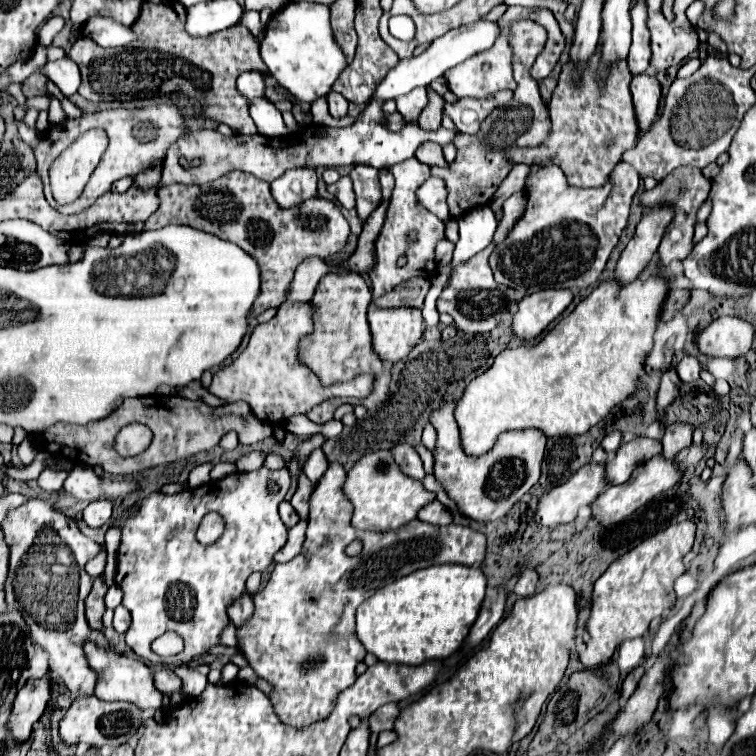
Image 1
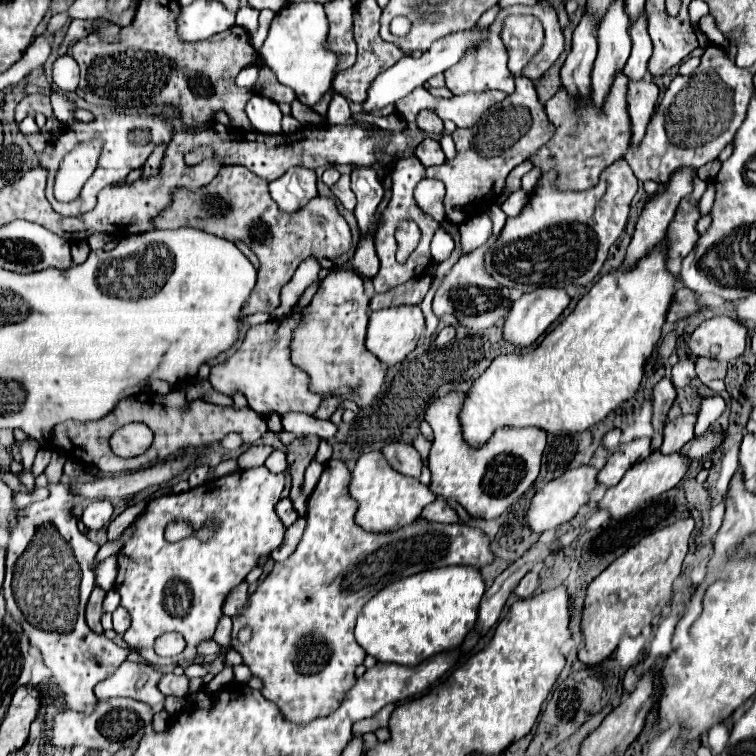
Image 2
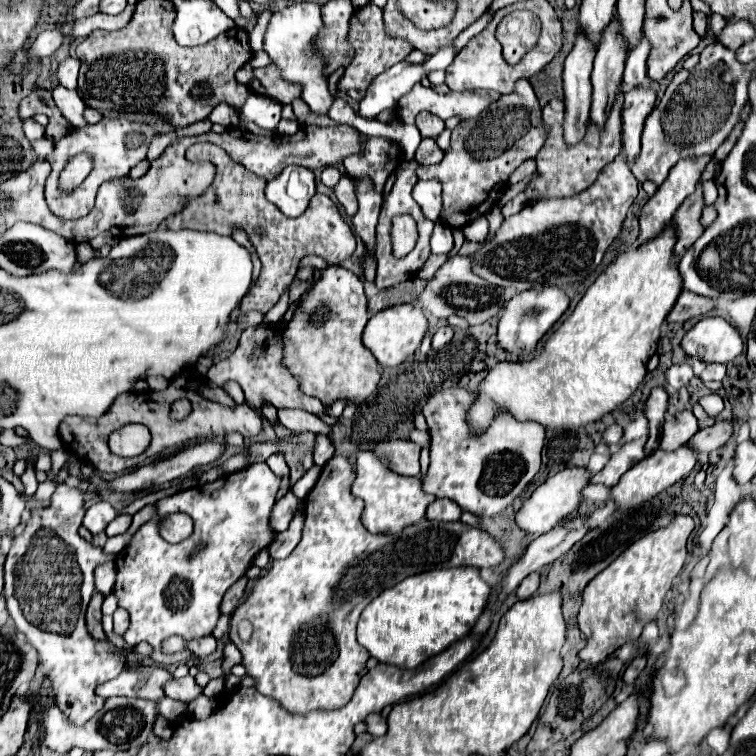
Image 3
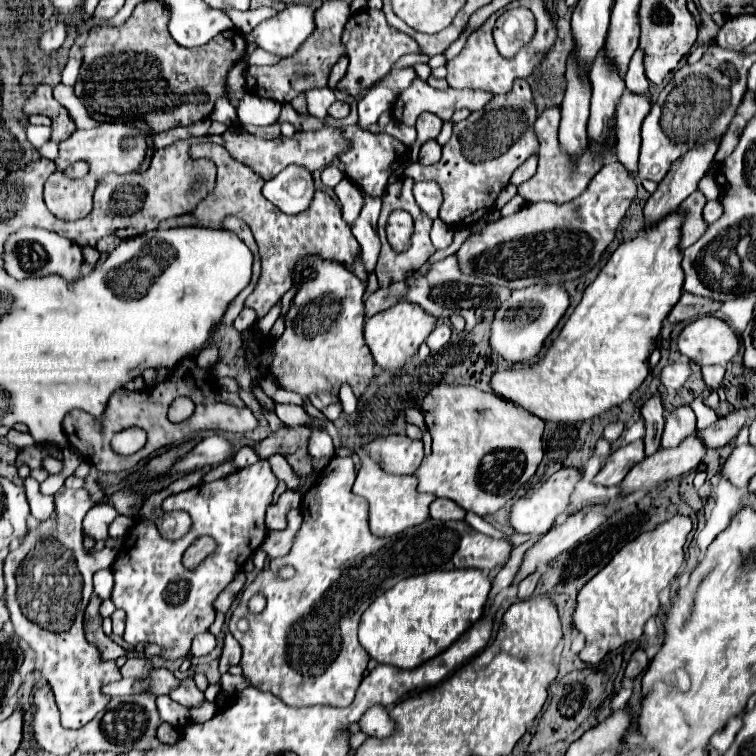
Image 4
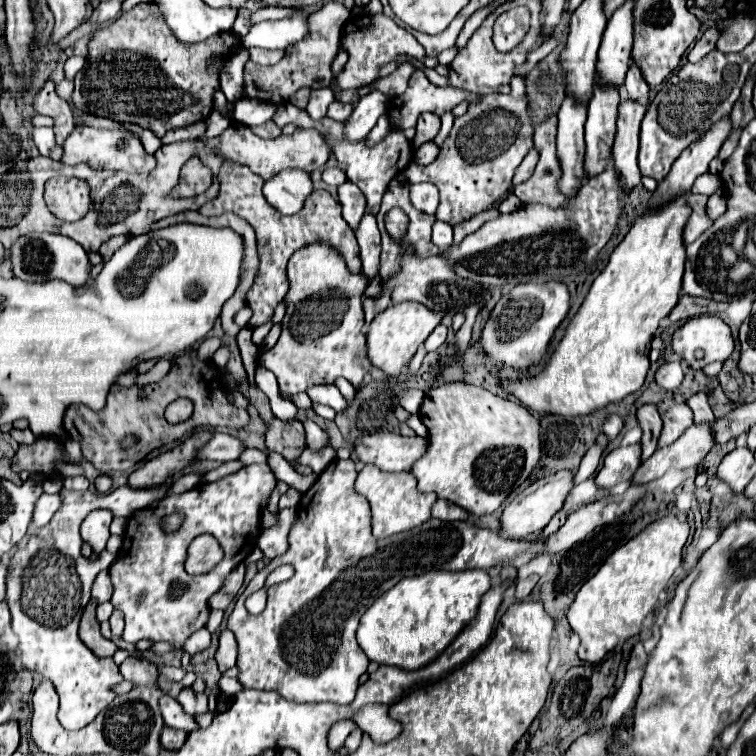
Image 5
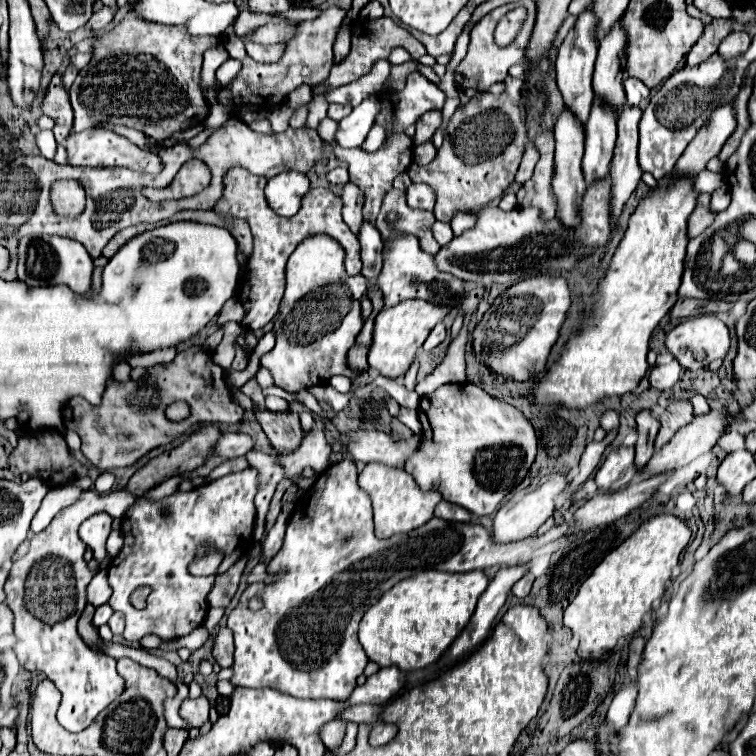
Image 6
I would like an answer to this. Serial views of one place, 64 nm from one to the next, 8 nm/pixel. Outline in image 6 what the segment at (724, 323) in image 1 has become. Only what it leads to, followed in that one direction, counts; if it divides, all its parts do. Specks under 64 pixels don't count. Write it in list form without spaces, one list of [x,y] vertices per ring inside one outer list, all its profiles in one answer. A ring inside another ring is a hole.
[[[696,316],[666,334],[666,348],[682,368],[700,370],[712,360],[726,356],[730,348],[730,334],[726,324],[718,318]]]

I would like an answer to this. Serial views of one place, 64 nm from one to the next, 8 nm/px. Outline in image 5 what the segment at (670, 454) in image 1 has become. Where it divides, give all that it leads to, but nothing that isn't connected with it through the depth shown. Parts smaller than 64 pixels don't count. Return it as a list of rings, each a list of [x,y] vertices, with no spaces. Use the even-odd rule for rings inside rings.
[[[676,404],[676,406],[668,408],[662,414],[662,420],[664,420],[664,428],[662,428],[662,434],[658,438],[658,448],[668,446],[678,436],[682,436],[682,430],[686,430],[688,426],[694,424],[692,410],[686,404]]]

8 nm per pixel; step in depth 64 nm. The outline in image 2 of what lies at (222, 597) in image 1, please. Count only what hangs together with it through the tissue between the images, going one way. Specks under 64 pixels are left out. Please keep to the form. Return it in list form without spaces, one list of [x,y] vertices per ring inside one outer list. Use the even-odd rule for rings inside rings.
[[[266,466],[238,470],[234,474],[208,480],[206,484],[192,488],[182,494],[162,496],[148,502],[146,512],[136,524],[134,536],[118,554],[118,578],[116,578],[116,592],[120,594],[120,604],[130,612],[132,626],[126,630],[124,640],[130,648],[138,648],[138,652],[150,664],[184,664],[196,658],[196,646],[202,640],[210,640],[222,618],[222,604],[232,588],[236,588],[246,574],[260,566],[262,558],[268,558],[274,548],[284,542],[284,526],[278,522],[274,514],[274,506],[280,500],[280,492],[284,488],[284,474],[272,474]],[[172,520],[186,520],[192,524],[194,530],[202,530],[206,522],[214,522],[216,530],[208,542],[202,542],[196,536],[188,536],[180,542],[166,542],[164,528]],[[178,632],[186,640],[186,650],[172,658],[162,658],[154,652],[154,642],[158,636]]]

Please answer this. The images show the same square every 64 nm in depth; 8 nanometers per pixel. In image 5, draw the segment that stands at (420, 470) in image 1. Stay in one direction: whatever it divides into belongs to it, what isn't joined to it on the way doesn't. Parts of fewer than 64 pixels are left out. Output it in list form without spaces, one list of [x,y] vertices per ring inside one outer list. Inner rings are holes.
[[[364,434],[354,442],[358,460],[376,464],[386,472],[408,472],[424,450],[426,440],[420,436],[402,438],[398,434]]]

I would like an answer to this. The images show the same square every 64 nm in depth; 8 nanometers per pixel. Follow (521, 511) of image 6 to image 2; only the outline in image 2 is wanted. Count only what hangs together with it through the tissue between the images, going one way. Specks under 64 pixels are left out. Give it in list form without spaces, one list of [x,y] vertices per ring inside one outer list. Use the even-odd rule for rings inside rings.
[[[580,466],[580,468],[572,468],[572,470],[564,472],[562,476],[554,478],[552,482],[548,482],[544,488],[540,488],[534,494],[534,498],[532,498],[530,506],[528,506],[528,510],[524,514],[526,526],[532,532],[542,534],[546,530],[556,530],[564,522],[570,522],[576,516],[576,512],[580,510],[580,506],[584,506],[590,500],[588,494],[590,494],[590,490],[596,488],[596,474],[598,474],[596,468]]]

